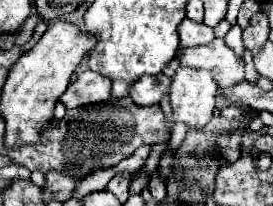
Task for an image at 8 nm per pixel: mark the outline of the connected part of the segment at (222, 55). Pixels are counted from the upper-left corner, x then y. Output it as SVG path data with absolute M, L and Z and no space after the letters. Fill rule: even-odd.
M215 38L207 46L185 48L179 54L179 60L183 66L211 70L219 88L237 86L245 80L245 62L225 44L223 38Z

